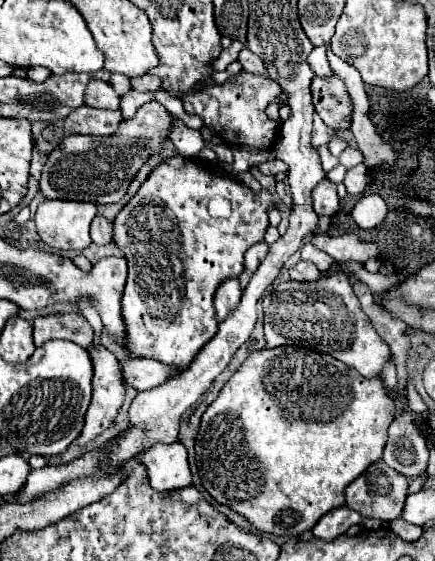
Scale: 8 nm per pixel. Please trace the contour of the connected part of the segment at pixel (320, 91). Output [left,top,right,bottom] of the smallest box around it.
[312,77,352,129]

